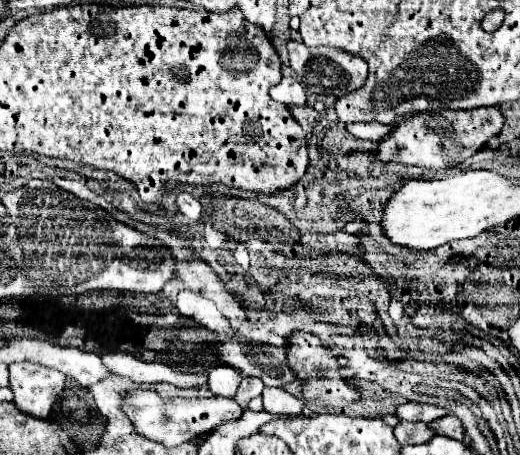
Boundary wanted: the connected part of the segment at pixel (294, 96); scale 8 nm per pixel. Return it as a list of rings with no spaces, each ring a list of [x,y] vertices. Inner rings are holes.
[[[284,77],[280,81],[280,85],[270,89],[270,97],[278,103],[284,103],[288,107],[296,107],[296,105],[306,105],[306,91],[304,87],[292,79],[292,77]]]

